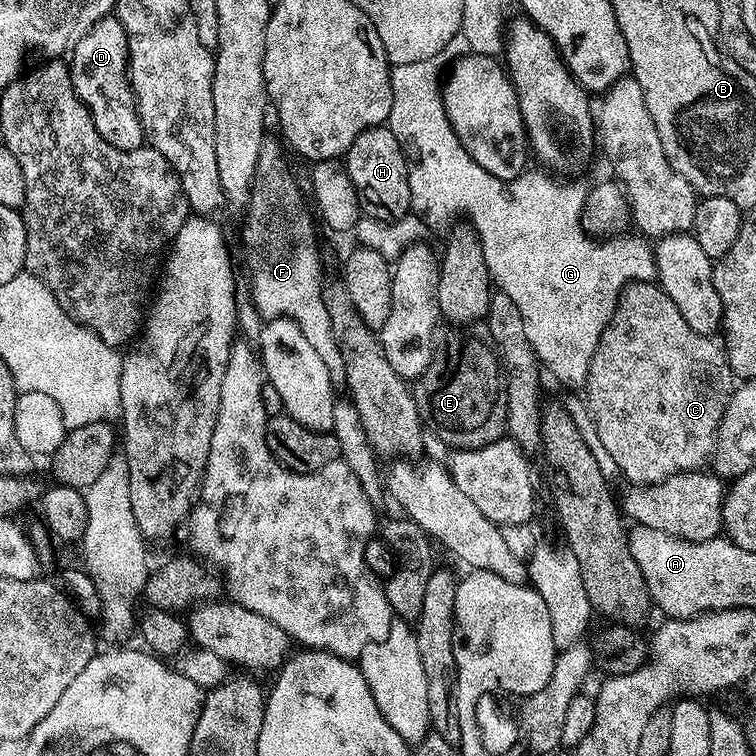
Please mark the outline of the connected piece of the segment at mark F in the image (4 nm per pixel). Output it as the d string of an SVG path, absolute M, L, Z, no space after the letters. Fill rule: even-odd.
M271 138L261 145L256 173L248 189L248 203L243 209L244 229L240 232L240 240L244 243L244 264L252 283L250 299L265 321L275 320L278 316L296 320L310 346L314 346L322 362L326 362L332 381L340 382L344 379L344 363L334 330L330 328L330 314L326 314L326 275L320 265L320 252L316 249L317 221L306 203L305 193L304 196L300 193L288 169L285 149L281 148Z

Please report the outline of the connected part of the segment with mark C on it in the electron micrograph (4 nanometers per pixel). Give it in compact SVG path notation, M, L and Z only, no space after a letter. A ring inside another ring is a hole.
M638 280L635 284L628 284L620 293L620 300L612 315L612 321L606 326L606 330L600 335L594 356L588 367L588 378L586 381L586 403L592 412L592 421L596 427L595 439L600 440L604 452L616 463L616 468L629 481L632 486L643 486L645 484L656 484L667 476L673 476L679 472L694 472L705 467L704 464L713 459L716 451L716 438L720 430L720 423L724 421L724 411L734 391L734 377L732 367L728 364L728 357L721 345L713 337L703 336L690 328L686 318L682 316L682 310L670 302L670 298L660 288L659 283L647 280Z

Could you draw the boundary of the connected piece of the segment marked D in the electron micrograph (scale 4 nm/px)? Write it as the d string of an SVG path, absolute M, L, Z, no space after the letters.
M115 14L104 16L82 35L70 51L70 71L76 95L84 101L98 134L122 150L134 150L145 143L136 100L128 84L128 39L122 22Z

